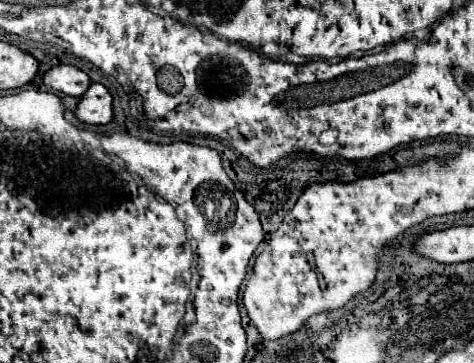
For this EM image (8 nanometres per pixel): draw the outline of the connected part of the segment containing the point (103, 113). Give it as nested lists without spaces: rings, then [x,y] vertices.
[[[93,83],[81,97],[77,117],[89,125],[105,125],[113,119],[113,97],[105,85]]]

